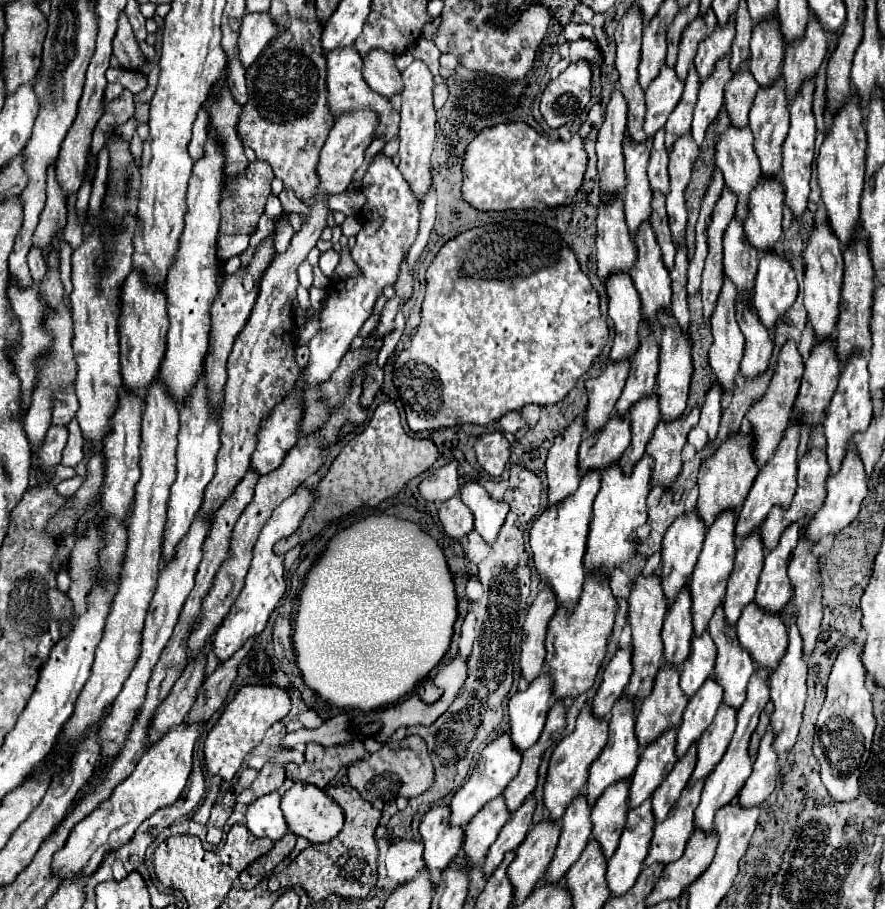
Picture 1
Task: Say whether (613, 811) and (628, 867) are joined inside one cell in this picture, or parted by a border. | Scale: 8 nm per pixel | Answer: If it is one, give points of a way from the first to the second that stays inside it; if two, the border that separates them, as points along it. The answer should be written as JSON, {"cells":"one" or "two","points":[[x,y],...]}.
{"cells":"two","points":[[607,861],[612,858],[616,848],[618,848],[627,822],[629,809]]}

